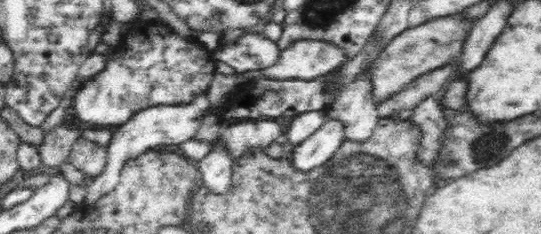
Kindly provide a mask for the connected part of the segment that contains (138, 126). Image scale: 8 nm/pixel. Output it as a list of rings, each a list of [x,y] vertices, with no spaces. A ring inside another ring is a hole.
[[[206,94],[196,97],[187,104],[157,104],[147,106],[145,109],[137,110],[123,125],[112,133],[110,144],[106,147],[108,150],[108,163],[104,173],[95,176],[95,181],[87,185],[87,195],[84,196],[81,207],[93,209],[97,201],[107,193],[115,189],[119,183],[121,169],[125,161],[139,157],[145,151],[151,151],[160,145],[179,145],[183,141],[197,135],[201,121],[207,115],[210,109],[210,101]]]

